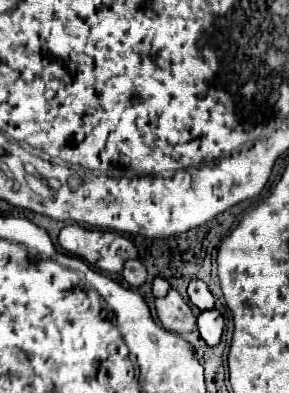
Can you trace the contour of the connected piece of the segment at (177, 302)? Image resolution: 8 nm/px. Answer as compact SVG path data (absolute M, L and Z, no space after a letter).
M173 288L167 292L167 296L155 300L155 308L157 308L157 318L163 324L163 328L171 332L181 334L181 332L191 332L197 328L191 308L181 298L181 294Z

